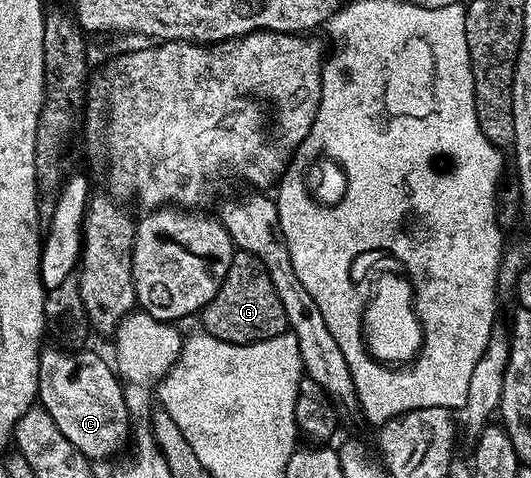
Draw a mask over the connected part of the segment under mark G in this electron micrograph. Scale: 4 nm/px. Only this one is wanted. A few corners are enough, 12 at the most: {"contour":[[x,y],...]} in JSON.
{"contour":[[233,254],[199,312],[203,334],[260,343],[288,331],[257,255]]}

